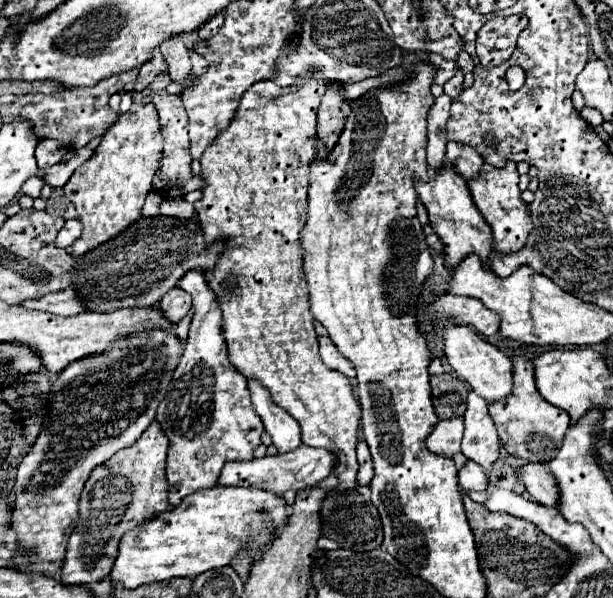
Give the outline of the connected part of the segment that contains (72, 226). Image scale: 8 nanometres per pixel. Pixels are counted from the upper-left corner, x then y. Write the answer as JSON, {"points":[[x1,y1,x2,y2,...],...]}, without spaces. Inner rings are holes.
{"points":[[70,219,70,221,66,221,66,225,62,227,62,231,58,233,58,237,56,237,56,245,58,247,70,247,76,239,80,239,80,235,82,235,82,223,78,221,78,219]]}

